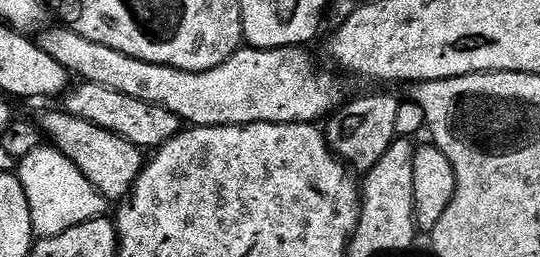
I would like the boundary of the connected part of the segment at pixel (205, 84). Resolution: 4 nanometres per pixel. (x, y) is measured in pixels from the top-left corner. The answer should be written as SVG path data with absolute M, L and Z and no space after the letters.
M46 27L39 37L41 49L59 66L63 66L74 77L80 78L86 84L107 86L107 90L119 90L119 94L127 94L131 98L139 98L139 102L151 102L155 106L163 106L171 110L186 125L194 128L214 128L228 124L268 124L280 126L282 124L312 124L321 122L330 114L336 113L342 107L341 80L338 73L324 72L317 65L315 57L305 46L296 48L238 48L227 62L215 66L211 70L192 72L179 70L166 64L143 62L139 58L131 58L131 54L123 54L119 50L111 50L111 46L103 46L99 42L91 42L91 38L83 38L73 28Z

